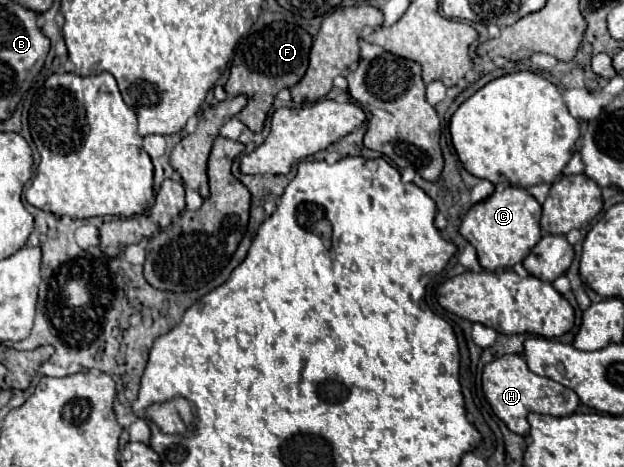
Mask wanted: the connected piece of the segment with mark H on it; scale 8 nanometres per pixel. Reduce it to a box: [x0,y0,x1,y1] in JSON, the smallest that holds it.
[483,355,579,435]

